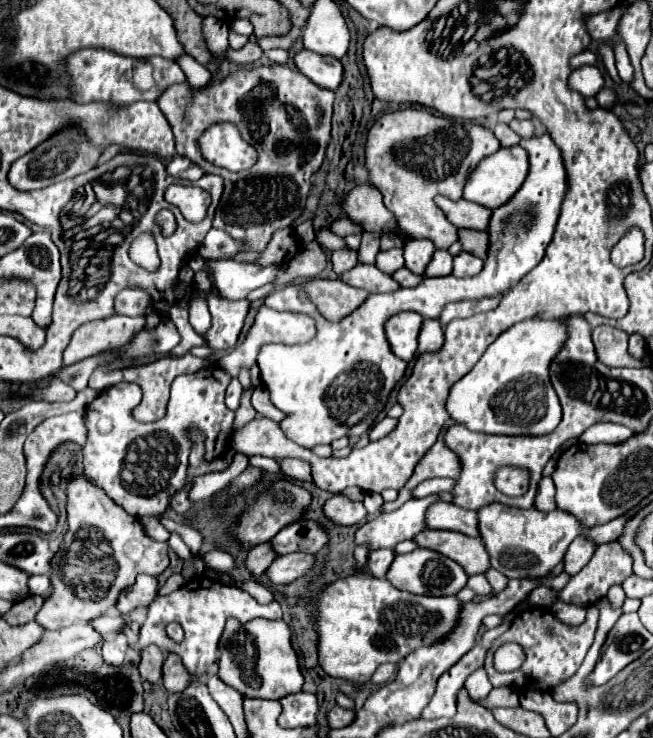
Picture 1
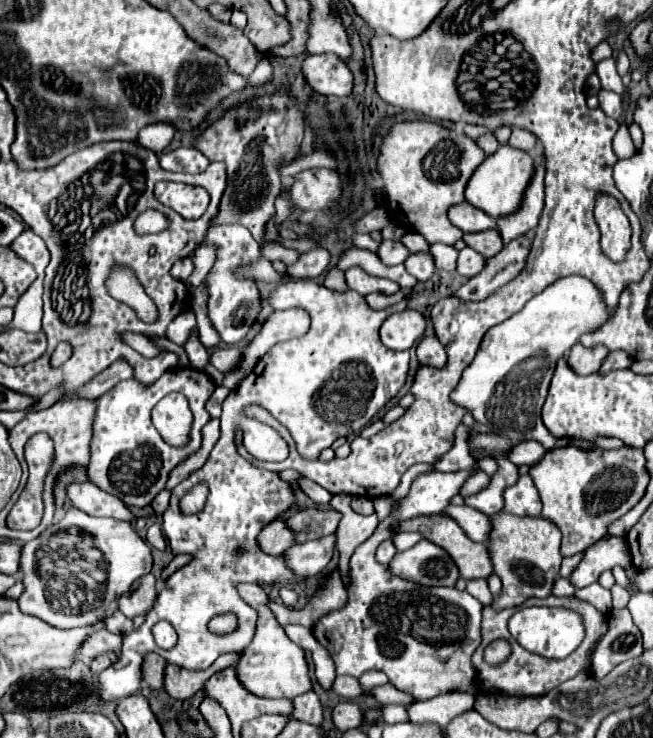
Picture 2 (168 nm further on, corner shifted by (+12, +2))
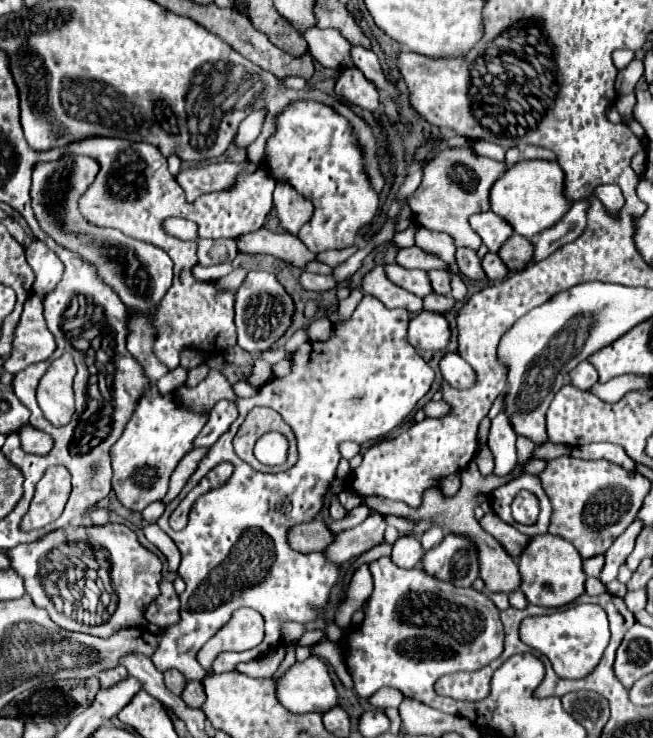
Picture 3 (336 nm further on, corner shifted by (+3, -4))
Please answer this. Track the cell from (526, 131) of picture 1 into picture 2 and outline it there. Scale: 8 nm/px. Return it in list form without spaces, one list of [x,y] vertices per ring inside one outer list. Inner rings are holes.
[[[514,128],[512,130],[512,136],[508,140],[508,144],[512,148],[518,148],[518,150],[526,150],[530,152],[534,146],[536,146],[536,136],[530,134],[528,130],[522,130],[522,128]]]

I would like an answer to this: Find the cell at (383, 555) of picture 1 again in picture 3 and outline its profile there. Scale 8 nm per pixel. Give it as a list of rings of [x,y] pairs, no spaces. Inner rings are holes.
[[[401,536],[401,538],[393,544],[391,560],[393,560],[397,566],[401,566],[401,568],[415,568],[421,556],[423,556],[423,548],[421,548],[421,544],[419,544],[417,538]]]

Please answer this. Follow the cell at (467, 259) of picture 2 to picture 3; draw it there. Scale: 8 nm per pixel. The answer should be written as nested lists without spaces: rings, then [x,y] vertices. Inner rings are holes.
[[[485,254],[485,258],[481,260],[481,266],[483,266],[483,272],[487,274],[489,280],[501,280],[507,276],[507,266],[501,262],[501,258],[497,254]]]

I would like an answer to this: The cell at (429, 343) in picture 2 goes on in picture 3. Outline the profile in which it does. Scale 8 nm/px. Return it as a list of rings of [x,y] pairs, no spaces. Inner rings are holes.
[[[447,352],[441,358],[439,368],[443,378],[459,390],[469,388],[469,384],[473,384],[473,368],[469,368],[469,364],[457,352]]]

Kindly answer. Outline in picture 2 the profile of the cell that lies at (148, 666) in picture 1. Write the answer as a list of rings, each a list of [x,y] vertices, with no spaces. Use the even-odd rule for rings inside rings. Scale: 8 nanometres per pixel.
[[[148,654],[144,658],[144,666],[142,666],[144,674],[142,674],[142,678],[152,690],[164,688],[164,668],[166,668],[166,660],[162,656],[158,656],[158,654]]]

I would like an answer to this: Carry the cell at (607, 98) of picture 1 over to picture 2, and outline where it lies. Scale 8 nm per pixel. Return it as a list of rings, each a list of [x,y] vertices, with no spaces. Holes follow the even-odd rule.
[[[600,90],[600,92],[598,92],[598,100],[600,100],[600,108],[604,110],[606,116],[610,116],[610,118],[614,118],[614,120],[620,120],[620,118],[622,118],[622,114],[624,114],[622,96],[618,96],[616,92]]]

